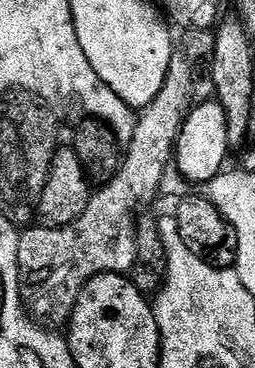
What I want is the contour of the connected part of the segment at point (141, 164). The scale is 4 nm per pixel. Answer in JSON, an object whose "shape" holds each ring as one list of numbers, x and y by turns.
{"shape":[[182,53,172,54,169,61,169,73,165,77,165,85,161,85,161,93,153,97,147,107,138,112,135,121,135,135,126,144,119,172,111,179,106,188,107,195,92,194,89,205,77,221,64,227,44,227,31,225,19,237,19,295,23,298,23,306,28,315,36,323,48,329,63,329,70,324,71,311,77,305,83,286,98,275,122,275,130,272,139,262,137,253,137,211,131,200,131,187,135,187,135,199,139,203,151,203,160,198,163,190,163,178,172,166,175,153,175,142,179,139,181,129,187,120,187,114,193,106,195,93,195,66,189,57]]}

